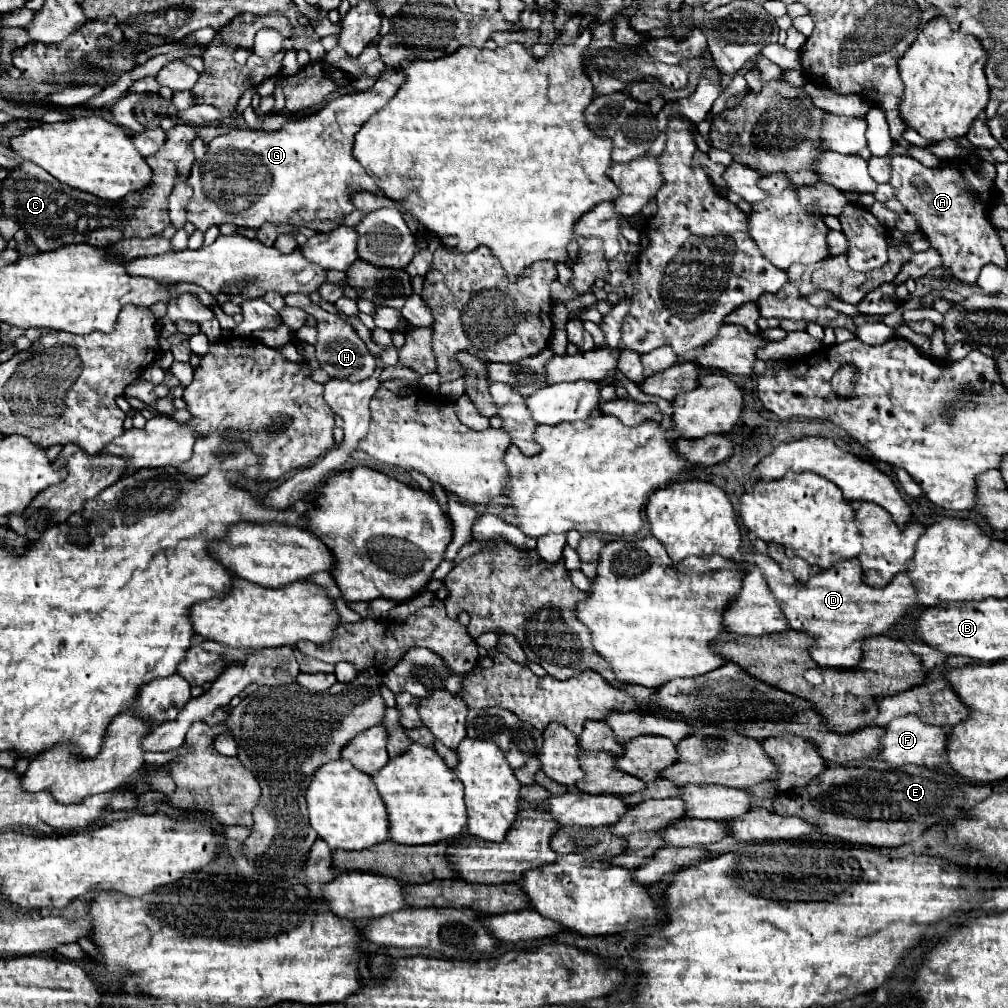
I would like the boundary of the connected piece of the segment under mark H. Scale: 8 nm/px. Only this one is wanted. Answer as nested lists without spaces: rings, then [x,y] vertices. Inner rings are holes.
[[[317,324],[317,328],[317,360],[327,374],[331,374],[333,378],[345,378],[355,382],[371,376],[371,372],[375,370],[375,360],[351,326]],[[343,328],[347,328],[347,336],[343,336]]]

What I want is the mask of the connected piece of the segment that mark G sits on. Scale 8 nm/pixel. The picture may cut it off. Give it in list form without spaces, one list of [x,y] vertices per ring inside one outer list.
[[[385,70],[373,88],[365,90],[365,92],[351,92],[351,94],[345,94],[345,96],[339,96],[331,102],[327,102],[321,110],[309,114],[309,116],[295,116],[295,118],[289,118],[289,122],[281,128],[281,130],[275,130],[275,132],[265,132],[265,130],[231,130],[223,136],[217,136],[213,138],[209,144],[207,144],[207,152],[201,160],[195,160],[193,162],[193,168],[191,168],[191,174],[189,174],[189,186],[193,188],[193,196],[187,204],[187,220],[195,224],[197,230],[205,232],[209,226],[217,224],[225,224],[225,222],[231,222],[235,226],[249,226],[249,228],[261,228],[265,222],[269,224],[301,224],[313,232],[331,232],[333,228],[341,226],[343,218],[355,210],[353,206],[353,196],[357,192],[363,192],[363,188],[353,188],[351,182],[361,174],[361,164],[357,162],[357,158],[353,156],[353,136],[355,136],[355,130],[359,130],[359,126],[371,116],[371,114],[377,114],[377,110],[383,108],[383,104],[387,104],[391,98],[393,98],[393,92],[397,92],[401,80],[389,80],[389,70]]]

